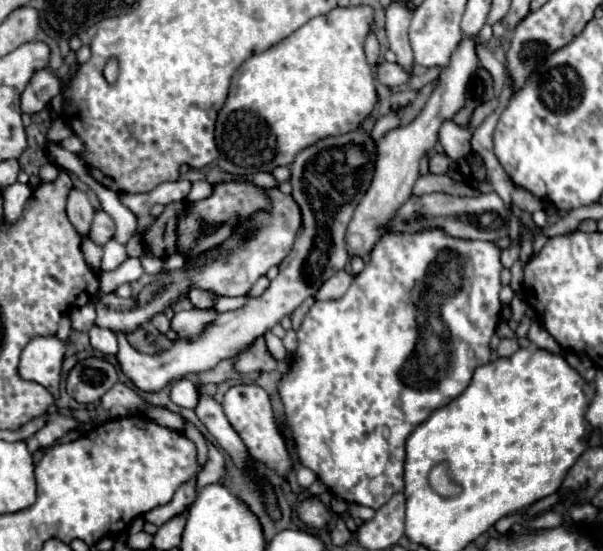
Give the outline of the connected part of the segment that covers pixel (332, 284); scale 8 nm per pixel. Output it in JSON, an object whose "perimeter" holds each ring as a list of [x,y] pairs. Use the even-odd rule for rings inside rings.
{"perimeter":[[[338,270],[332,278],[328,278],[322,288],[316,292],[316,300],[332,300],[332,298],[340,298],[348,286],[352,284],[354,274],[346,272],[346,270]]]}

